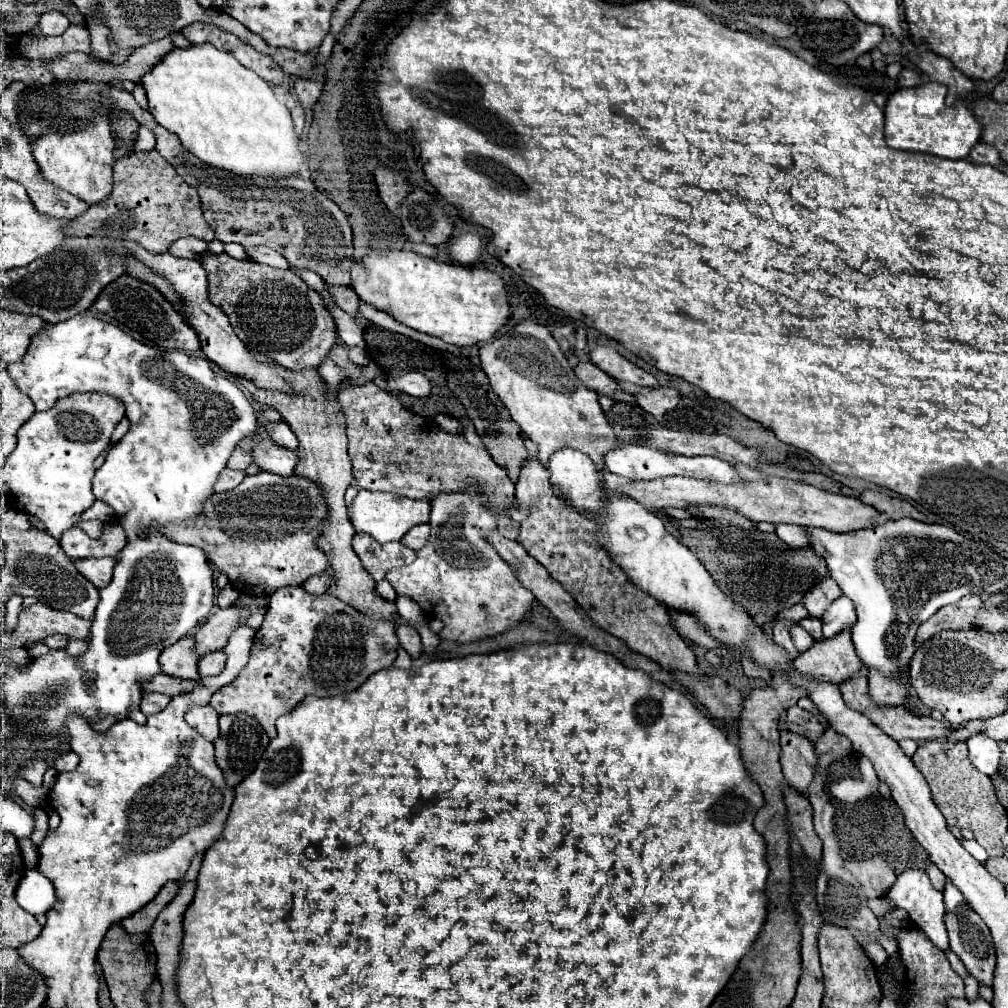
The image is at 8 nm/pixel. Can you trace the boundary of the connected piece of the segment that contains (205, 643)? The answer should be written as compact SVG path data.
M231 606L227 610L217 610L195 634L195 656L197 660L209 652L217 652L219 648L223 648L223 644L227 642L231 630L237 626L239 616L237 616L237 608Z

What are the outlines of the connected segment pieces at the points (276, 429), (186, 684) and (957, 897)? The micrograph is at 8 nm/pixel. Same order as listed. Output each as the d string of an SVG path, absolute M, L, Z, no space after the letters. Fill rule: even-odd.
M281 420L281 422L271 422L271 424L267 424L265 428L267 428L271 440L273 440L277 446L283 446L283 448L293 450L293 452L299 448L299 440L297 440L295 432L289 428L287 422L283 422L283 420Z
M157 674L149 682L143 684L143 692L161 692L167 696L179 696L179 694L189 694L197 688L199 682L195 680L179 680L167 674Z
M947 880L945 884L945 914L955 914L961 908L961 902L965 902L963 894L957 890L957 886Z

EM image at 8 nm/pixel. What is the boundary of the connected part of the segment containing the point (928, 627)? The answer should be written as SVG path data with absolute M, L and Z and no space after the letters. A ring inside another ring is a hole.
M963 596L957 604L943 606L929 620L925 620L925 624L921 624L921 628L917 630L915 642L921 644L943 630L971 630L975 628L977 614L981 614L983 610L985 606L979 596Z

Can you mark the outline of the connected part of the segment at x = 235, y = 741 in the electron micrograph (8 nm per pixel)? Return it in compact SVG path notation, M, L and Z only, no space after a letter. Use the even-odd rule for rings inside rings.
M247 714L221 716L219 726L221 726L221 734L215 740L215 760L217 760L217 766L221 766L229 788L235 788L243 778L247 778L257 768L257 762L261 760L261 754L269 744L269 736L259 726L259 722Z

